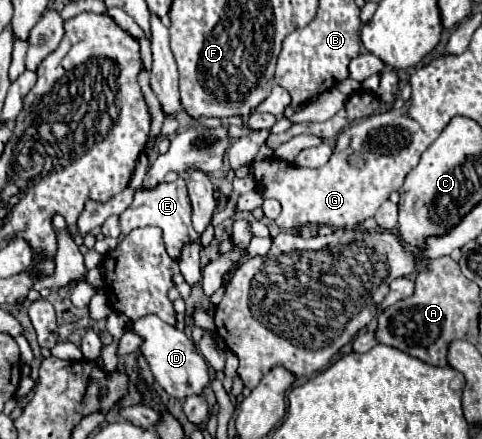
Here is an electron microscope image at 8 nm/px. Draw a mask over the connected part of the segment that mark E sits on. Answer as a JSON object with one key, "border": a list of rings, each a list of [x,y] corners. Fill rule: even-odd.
{"border":[[[181,177],[177,181],[173,181],[173,183],[161,181],[157,187],[135,191],[133,203],[119,215],[119,221],[121,221],[121,235],[117,239],[111,239],[111,237],[99,239],[99,243],[95,243],[95,247],[93,247],[97,253],[107,255],[107,253],[115,251],[115,247],[133,229],[149,227],[149,225],[155,225],[155,227],[159,227],[163,231],[163,241],[165,241],[165,247],[167,247],[167,253],[171,255],[171,259],[177,259],[181,255],[183,245],[199,241],[199,235],[195,235],[195,229],[191,225],[191,201],[189,201],[189,195],[187,195],[187,185],[185,185],[185,179],[181,179]]]}

